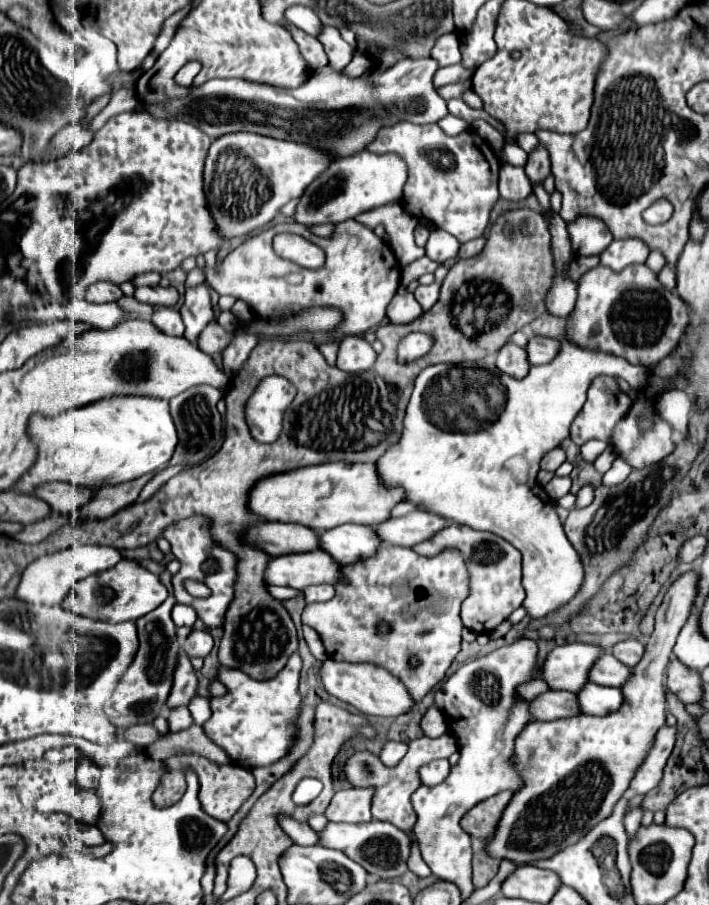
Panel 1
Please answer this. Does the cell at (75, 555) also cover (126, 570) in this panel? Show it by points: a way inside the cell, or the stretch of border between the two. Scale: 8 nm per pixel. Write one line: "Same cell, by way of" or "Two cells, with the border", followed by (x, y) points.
Two cells, with the border (62, 604), (79, 581), (104, 572), (104, 570), (109, 570), (117, 566), (118, 562), (121, 562), (123, 559)

